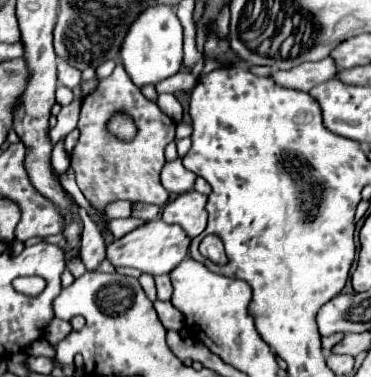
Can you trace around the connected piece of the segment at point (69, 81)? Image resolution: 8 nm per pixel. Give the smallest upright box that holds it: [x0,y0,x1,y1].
[58,62,80,88]

